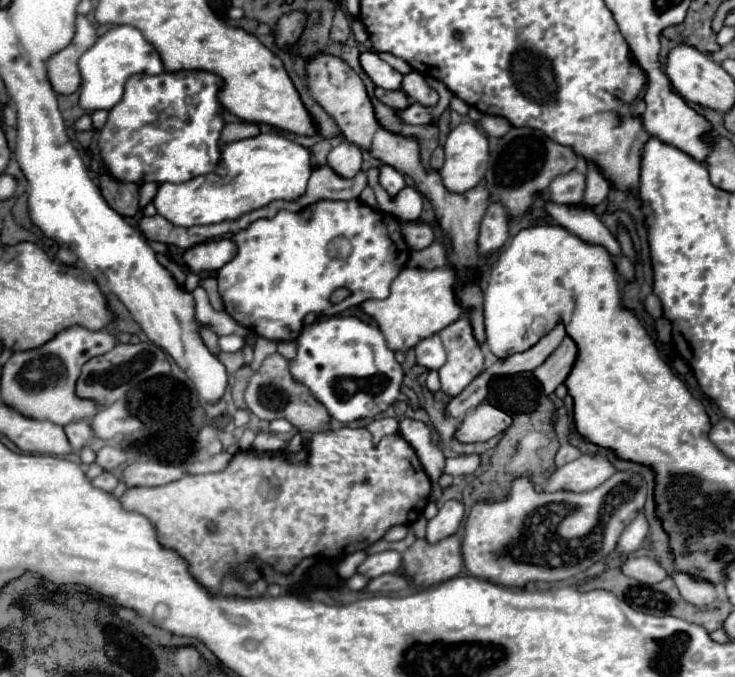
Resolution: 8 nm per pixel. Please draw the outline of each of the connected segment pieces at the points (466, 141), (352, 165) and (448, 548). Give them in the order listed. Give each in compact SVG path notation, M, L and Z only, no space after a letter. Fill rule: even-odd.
M460 123L450 131L446 145L446 163L440 169L442 181L454 193L464 193L480 183L489 165L489 142L474 123Z
M342 141L328 153L328 165L340 173L340 177L354 177L362 167L362 149L350 141Z
M450 535L438 543L416 539L404 555L406 575L418 587L432 587L448 581L462 571L462 553L458 535Z

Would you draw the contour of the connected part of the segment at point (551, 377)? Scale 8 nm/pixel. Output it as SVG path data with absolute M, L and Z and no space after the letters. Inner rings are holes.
M564 337L560 347L534 371L534 375L540 377L546 395L552 395L554 389L566 381L566 377L574 367L576 355L578 355L576 343L570 337Z

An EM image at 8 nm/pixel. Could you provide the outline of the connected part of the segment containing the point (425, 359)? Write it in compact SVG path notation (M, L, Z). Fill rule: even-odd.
M438 335L422 339L414 347L414 353L416 353L416 363L426 369L440 369L446 363L446 351Z

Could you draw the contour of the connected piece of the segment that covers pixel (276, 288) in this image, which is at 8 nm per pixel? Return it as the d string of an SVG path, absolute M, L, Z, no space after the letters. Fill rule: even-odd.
M318 201L300 213L280 211L272 219L258 219L248 229L236 233L232 241L238 245L238 255L226 263L218 271L218 291L222 295L226 313L238 321L242 327L254 331L260 337L272 341L294 341L300 335L302 319L308 313L318 315L336 315L350 307L356 307L368 299L386 299L390 295L390 283L396 275L406 267L410 249L400 233L400 223L396 217L374 211L362 201ZM332 241L350 241L350 251L342 249L344 243L334 243L334 251L330 251ZM346 287L352 291L348 299L334 305L330 303L330 295Z

